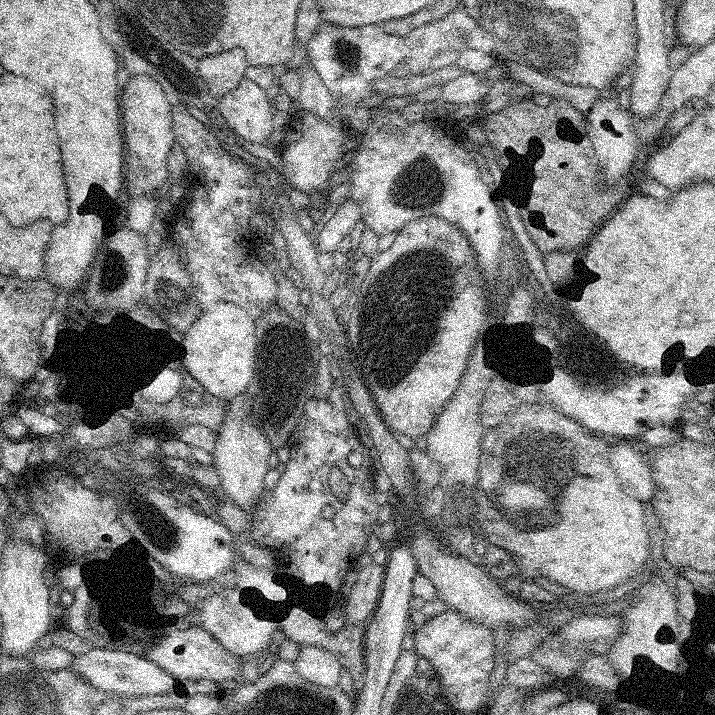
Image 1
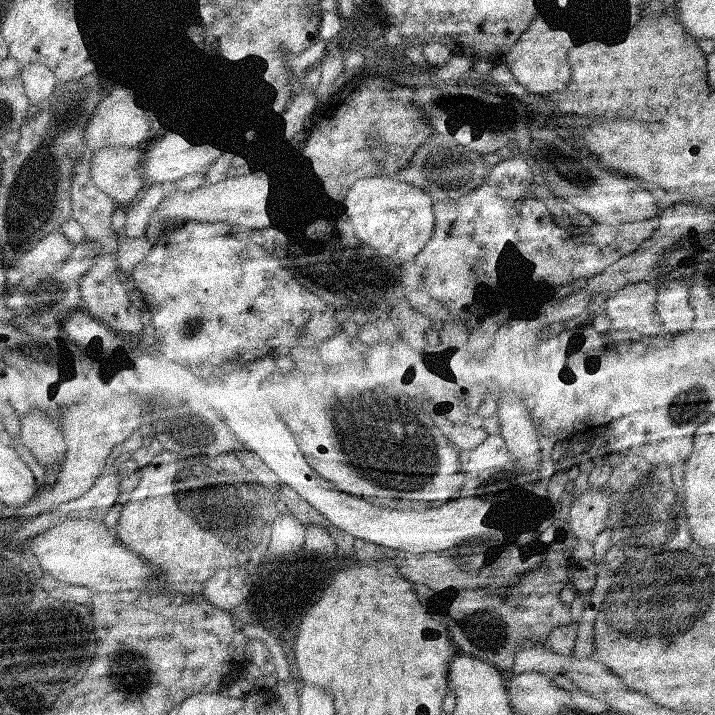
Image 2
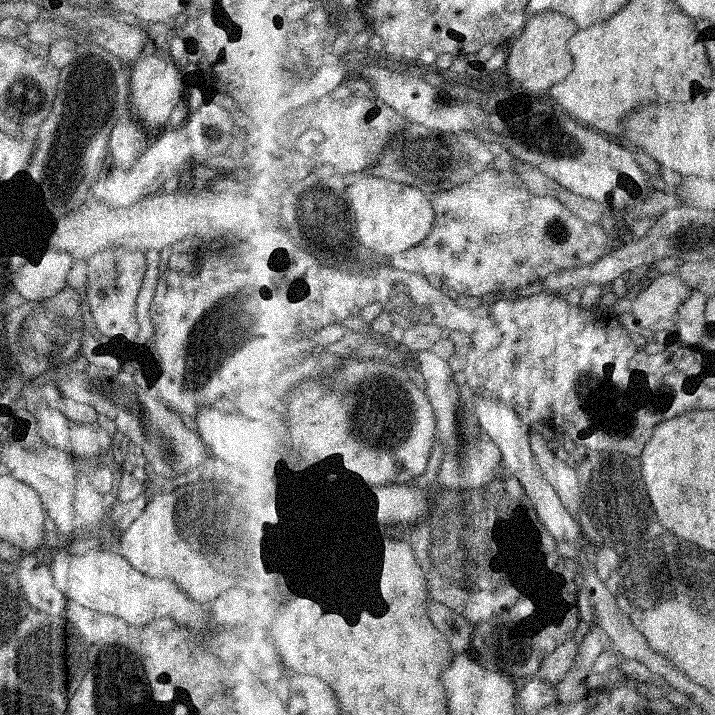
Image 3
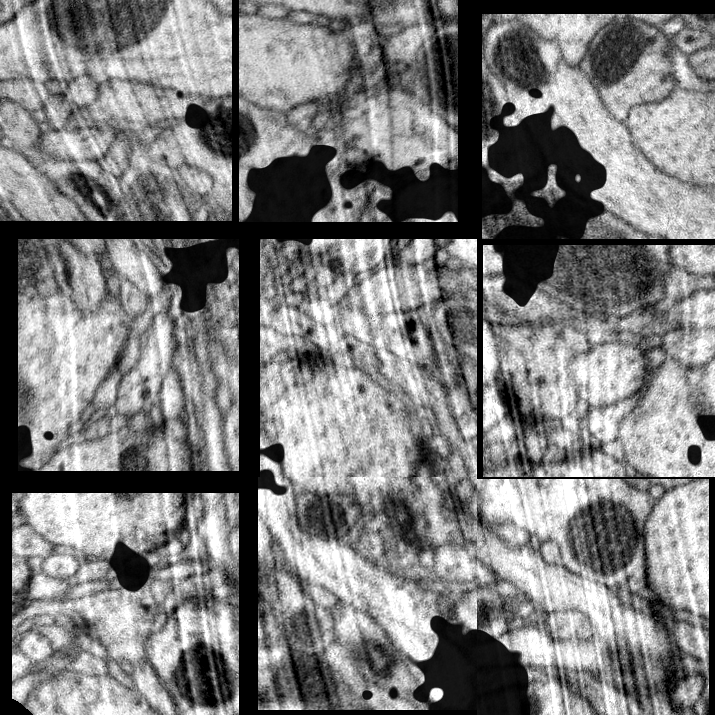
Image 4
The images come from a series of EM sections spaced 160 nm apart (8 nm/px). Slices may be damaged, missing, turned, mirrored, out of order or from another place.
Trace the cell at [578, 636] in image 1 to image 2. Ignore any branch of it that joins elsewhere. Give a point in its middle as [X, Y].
[40, 437]

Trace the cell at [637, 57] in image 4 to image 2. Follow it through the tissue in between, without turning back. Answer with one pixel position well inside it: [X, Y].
[539, 62]

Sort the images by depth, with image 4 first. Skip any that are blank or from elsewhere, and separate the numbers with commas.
4, 1, 2, 3

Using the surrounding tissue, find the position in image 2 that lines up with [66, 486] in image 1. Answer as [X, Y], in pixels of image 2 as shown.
[285, 41]

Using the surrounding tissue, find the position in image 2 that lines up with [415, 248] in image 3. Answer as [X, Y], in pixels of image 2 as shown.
[410, 258]

